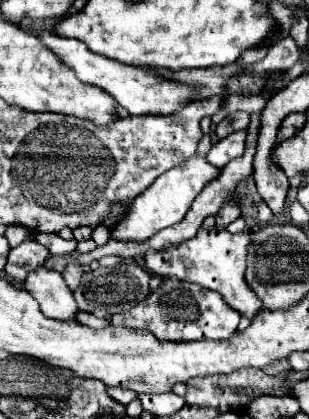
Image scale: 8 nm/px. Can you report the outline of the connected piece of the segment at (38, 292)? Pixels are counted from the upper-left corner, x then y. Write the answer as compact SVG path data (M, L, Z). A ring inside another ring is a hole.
M41 267L39 271L27 275L25 289L31 291L31 295L37 299L45 317L57 321L77 321L79 307L61 273Z

